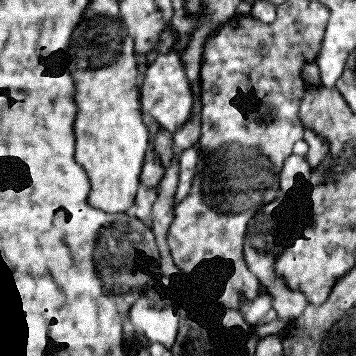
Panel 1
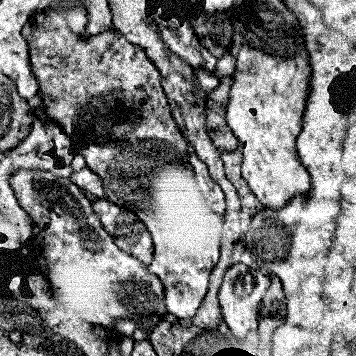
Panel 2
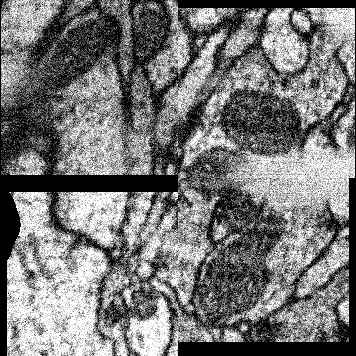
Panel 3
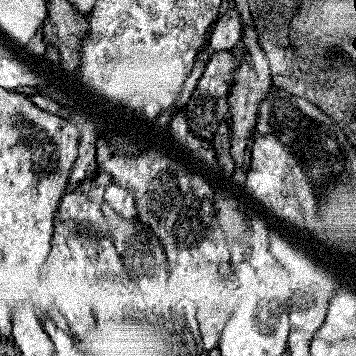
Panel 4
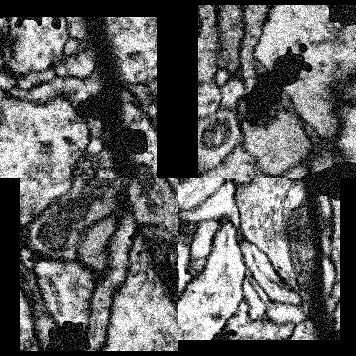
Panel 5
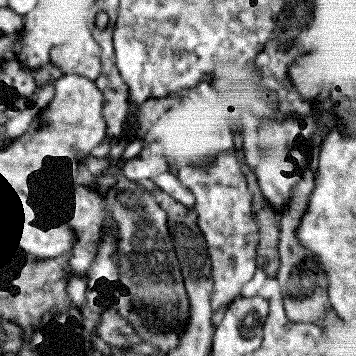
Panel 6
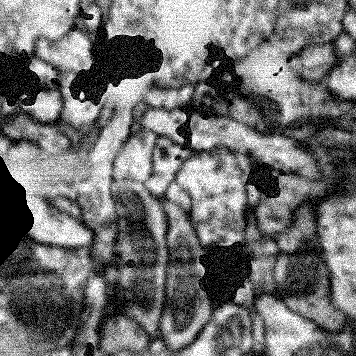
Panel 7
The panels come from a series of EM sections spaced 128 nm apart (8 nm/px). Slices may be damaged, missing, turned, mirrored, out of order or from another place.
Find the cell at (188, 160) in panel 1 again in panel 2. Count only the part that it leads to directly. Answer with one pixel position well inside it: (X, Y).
(212, 193)

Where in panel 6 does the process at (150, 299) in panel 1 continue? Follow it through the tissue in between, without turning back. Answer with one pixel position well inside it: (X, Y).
(242, 330)

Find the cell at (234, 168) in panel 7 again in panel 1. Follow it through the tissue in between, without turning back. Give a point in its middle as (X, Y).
(250, 72)

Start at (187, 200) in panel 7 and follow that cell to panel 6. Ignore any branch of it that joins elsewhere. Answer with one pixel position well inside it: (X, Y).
(167, 182)

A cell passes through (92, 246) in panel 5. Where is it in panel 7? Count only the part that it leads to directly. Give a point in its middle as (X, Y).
(313, 63)

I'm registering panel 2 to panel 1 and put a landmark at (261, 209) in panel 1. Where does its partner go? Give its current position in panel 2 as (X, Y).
(127, 212)

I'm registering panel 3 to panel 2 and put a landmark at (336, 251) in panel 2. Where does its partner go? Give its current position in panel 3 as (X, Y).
(46, 270)

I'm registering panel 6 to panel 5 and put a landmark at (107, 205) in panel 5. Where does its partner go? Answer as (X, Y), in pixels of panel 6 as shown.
(303, 43)

